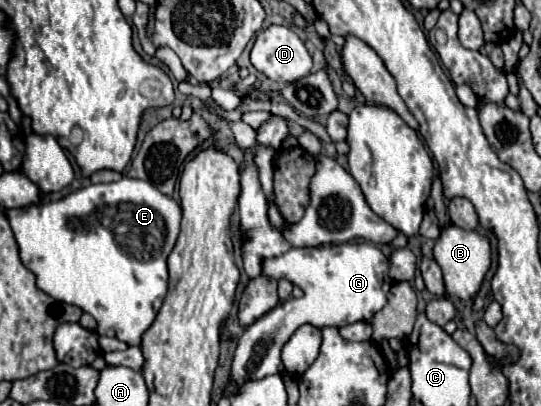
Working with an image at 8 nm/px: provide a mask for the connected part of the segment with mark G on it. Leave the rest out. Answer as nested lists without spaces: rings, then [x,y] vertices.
[[[371,243],[289,249],[281,257],[267,259],[263,265],[263,275],[287,279],[301,287],[305,295],[303,299],[287,299],[279,303],[245,329],[237,343],[229,371],[229,381],[233,385],[243,385],[253,379],[281,373],[281,349],[303,323],[311,323],[315,327],[343,327],[347,323],[369,321],[387,303],[387,291],[393,283],[389,277],[389,259]]]

